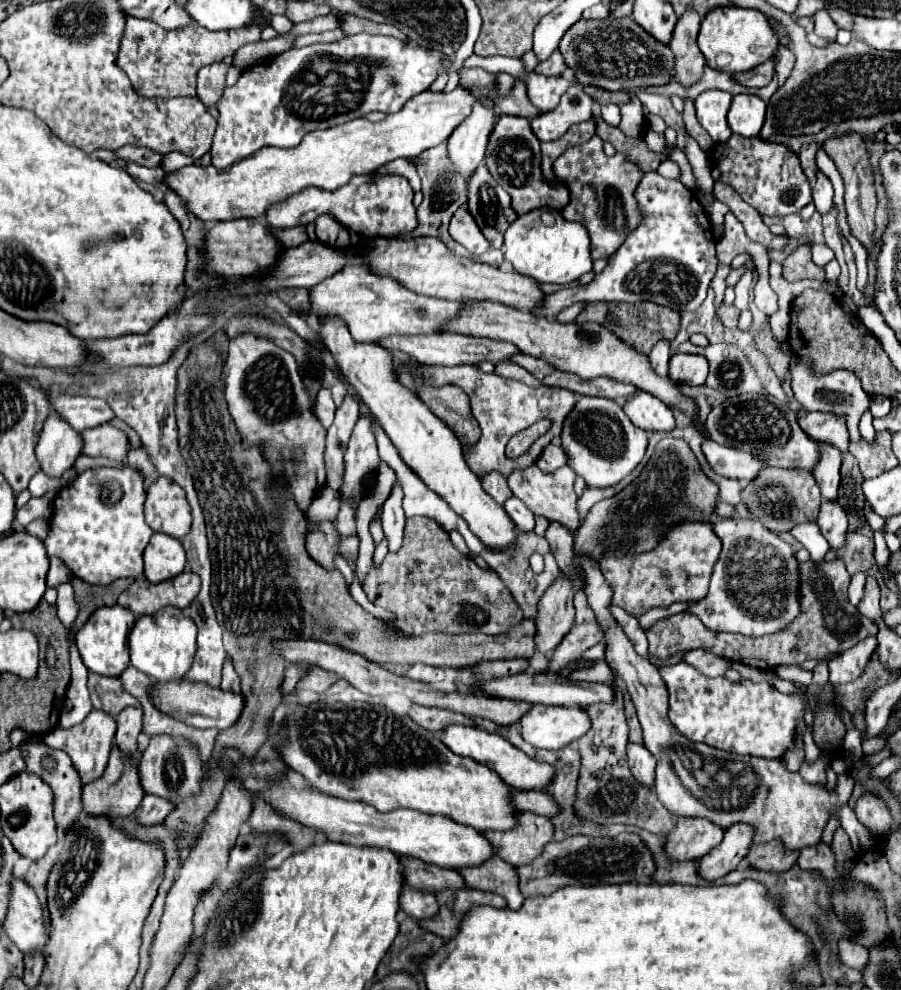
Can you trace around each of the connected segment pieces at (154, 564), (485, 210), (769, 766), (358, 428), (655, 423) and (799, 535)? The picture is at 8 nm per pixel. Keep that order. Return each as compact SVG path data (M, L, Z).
M153 534L145 554L145 578L153 584L175 578L177 574L181 574L185 570L185 550L181 546L181 542L173 536L167 534Z
M479 166L479 170L469 180L467 206L491 246L501 248L503 234L517 218L517 212L511 206L509 194L499 186L499 182L493 180L485 166Z
M583 562L583 570L585 570L585 594L589 600L589 606L593 608L597 620L603 624L605 628L605 642L607 642L607 664L617 672L617 676L625 682L627 692L635 704L641 728L643 728L643 738L645 738L645 748L655 756L657 760L657 768L655 768L655 792L659 796L659 800L663 802L663 806L677 814L677 816L689 816L689 818L707 818L715 824L719 824L721 828L729 828L735 822L747 822L755 826L755 840L753 844L761 844L761 842L771 842L771 840L783 840L785 848L797 850L797 848L805 848L805 846L815 846L821 840L823 828L831 816L831 812L835 808L841 808L849 802L851 798L851 790L853 790L853 778L849 774L841 774L837 778L837 788L833 792L829 792L823 786L813 786L807 784L797 772L787 770L787 764L783 762L783 758L755 758L755 756L739 756L739 754L731 754L707 744L699 744L699 742L691 742L689 738L683 738L683 734L679 734L679 730L675 730L675 726L671 726L671 720L667 718L667 686L663 682L663 678L659 676L657 666L653 666L647 658L641 658L635 650L631 640L625 636L625 632L621 630L621 626L617 624L617 620L609 614L607 606L611 604L611 588L605 582L601 570L597 564L591 562Z
M361 414L355 424L353 436L349 440L349 448L345 452L345 476L341 492L345 496L365 496L361 480L367 472L377 470L379 466L379 450L373 432L373 416Z
M637 392L631 400L623 404L629 420L643 430L659 430L669 432L675 428L675 418L669 406L665 406L659 398L647 392Z
M803 522L803 524L797 524L795 528L791 528L789 532L795 540L799 540L809 552L811 552L811 560L823 560L829 546L827 546L827 540L819 534L819 526L813 522Z

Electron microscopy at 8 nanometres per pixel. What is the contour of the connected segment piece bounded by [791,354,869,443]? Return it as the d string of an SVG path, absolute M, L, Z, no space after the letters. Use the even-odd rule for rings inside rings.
M791 354L791 386L795 392L795 398L801 406L805 406L807 410L821 410L821 412L835 412L835 414L847 414L847 428L850 434L850 443L861 438L857 424L861 414L867 410L869 406L869 396L863 390L859 378L849 372L849 370L835 370L835 372L827 372L827 374L819 374L815 372L815 362L811 358L799 358L795 354Z

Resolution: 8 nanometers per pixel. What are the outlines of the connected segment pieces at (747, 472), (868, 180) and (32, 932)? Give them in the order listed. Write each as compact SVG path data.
M703 440L703 452L717 474L735 480L753 480L767 466L761 458L755 458L755 454L731 450L727 446L719 446L713 440Z
M851 134L851 136L839 136L837 140L831 138L825 142L825 152L829 154L829 158L835 162L839 174L843 176L843 182L845 182L845 206L847 206L847 220L849 220L849 226L851 226L851 234L863 242L863 246L867 250L873 248L873 240L871 240L871 234L875 230L875 222L873 222L873 216L875 216L875 204L877 204L877 198L875 198L875 186L873 186L873 172L869 168L869 162L867 162L867 154L865 154L865 144L861 142L861 138L857 134Z
M13 876L11 880L11 898L3 928L21 952L37 950L47 944L49 930L43 928L41 904L33 888L17 876Z

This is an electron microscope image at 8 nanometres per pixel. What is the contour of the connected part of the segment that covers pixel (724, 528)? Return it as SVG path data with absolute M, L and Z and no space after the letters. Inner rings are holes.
M713 520L713 530L723 542L723 552L715 564L709 594L693 604L689 612L715 632L763 636L789 626L799 614L799 570L791 546L767 530L759 520Z

